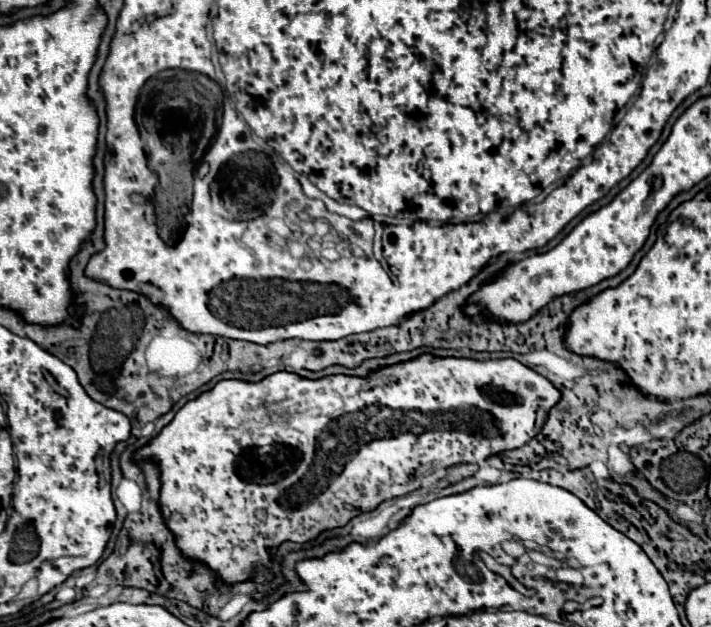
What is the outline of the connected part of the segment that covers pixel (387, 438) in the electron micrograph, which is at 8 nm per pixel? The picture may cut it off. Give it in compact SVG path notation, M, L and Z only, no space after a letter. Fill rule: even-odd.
M422 353L410 361L394 363L372 371L368 377L352 377L352 375L328 375L322 379L304 379L296 373L278 371L264 377L258 383L242 381L242 379L222 379L210 391L200 393L196 399L188 401L174 419L150 439L144 447L138 449L138 457L134 461L142 461L142 457L150 457L156 461L160 471L160 501L158 507L162 509L162 517L170 533L174 533L174 543L180 549L182 557L188 561L202 561L214 575L216 585L236 585L242 581L256 581L268 583L272 581L270 565L272 557L284 541L292 543L308 543L314 541L322 531L330 531L336 527L344 527L350 519L360 513L374 511L380 503L408 495L420 487L422 477L436 473L438 469L450 469L462 463L484 463L488 457L518 449L526 445L532 437L536 437L542 429L542 421L546 419L546 411L554 407L560 399L560 391L542 375L532 371L530 367L522 365L516 359L496 359L496 361L474 361L474 359L460 359L460 357L438 357L432 353ZM280 413L284 419L274 419Z

